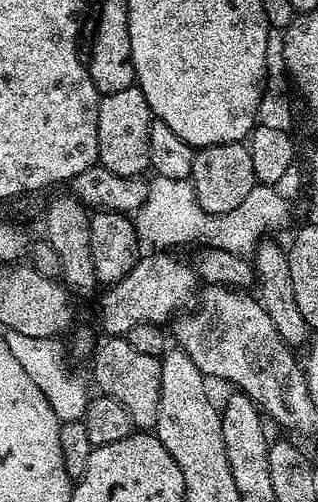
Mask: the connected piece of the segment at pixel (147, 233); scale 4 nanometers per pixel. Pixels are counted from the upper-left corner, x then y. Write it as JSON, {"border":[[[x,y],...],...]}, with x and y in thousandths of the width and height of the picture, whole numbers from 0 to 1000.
{"border":[[[481,351],[465,361],[459,404],[447,404],[440,418],[421,426],[428,470],[456,490],[478,488],[465,492],[487,492],[503,500],[538,498],[544,494],[538,488],[604,488],[613,480],[632,480],[626,486],[642,492],[780,508],[818,486],[824,474],[840,466],[830,464],[840,456],[893,456],[918,432],[918,416],[906,410],[903,396],[877,380],[877,375],[808,365],[786,380],[786,388],[774,388],[774,396],[761,396],[761,404],[748,404],[748,412],[736,420],[673,428],[648,422],[635,404],[623,404],[623,388],[610,380],[601,359],[509,357]]]}

